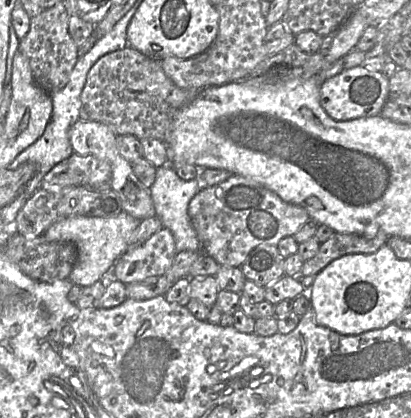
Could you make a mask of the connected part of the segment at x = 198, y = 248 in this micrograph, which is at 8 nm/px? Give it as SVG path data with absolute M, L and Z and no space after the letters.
M165 164L157 168L156 179L150 187L151 196L156 216L161 220L163 227L170 230L174 236L176 253L180 251L203 252L202 244L188 215L189 202L199 190L196 179L181 179L172 166Z

